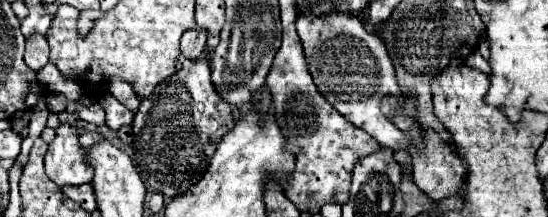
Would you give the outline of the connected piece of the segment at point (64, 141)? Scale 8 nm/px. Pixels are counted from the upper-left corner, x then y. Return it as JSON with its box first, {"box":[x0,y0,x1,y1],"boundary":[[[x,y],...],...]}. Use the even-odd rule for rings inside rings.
{"box":[45,124,93,186],"boundary":[[[61,124],[55,130],[55,140],[45,154],[45,170],[57,186],[81,186],[93,180],[93,168],[79,144],[79,132],[75,126]]]}

